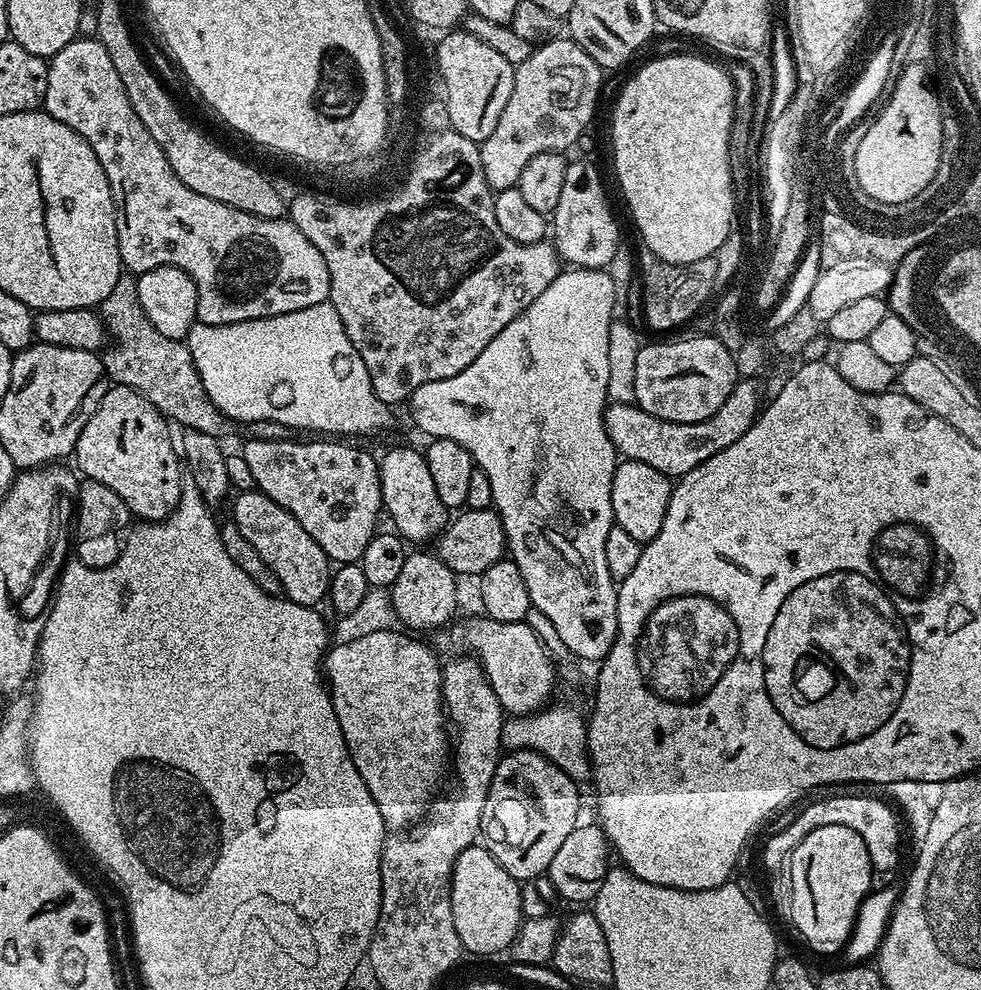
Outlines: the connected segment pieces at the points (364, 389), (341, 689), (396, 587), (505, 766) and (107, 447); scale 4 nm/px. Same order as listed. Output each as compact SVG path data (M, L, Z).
M325 302L318 306L306 306L302 310L294 310L290 314L278 314L270 318L258 318L250 322L238 322L237 324L223 324L214 326L213 324L202 324L197 322L190 329L186 337L186 343L190 350L190 358L194 358L194 366L198 370L198 378L214 406L229 420L239 422L241 420L244 426L251 426L254 422L278 422L282 426L299 430L304 434L327 434L332 438L352 438L348 436L368 436L371 432L380 432L383 428L388 428L392 424L393 409L389 405L383 404L374 394L374 386L370 374L366 370L366 362L354 350L354 342L346 334L346 326L342 326L342 318L338 318L338 310L334 310L331 302Z
M400 630L370 633L366 634L365 637L358 637L354 641L342 642L341 644L333 643L331 647L327 649L326 655L322 661L322 672L326 677L327 687L330 689L334 714L338 714L338 726L342 726L342 738L346 742L348 753L354 762L354 766L358 770L358 774L362 778L362 782L366 782L366 790L370 790L370 798L374 798L378 810L382 810L384 827L388 830L392 830L392 828L404 828L400 830L408 830L424 819L434 800L432 791L439 786L440 779L444 776L444 768L446 772L450 764L450 732L446 727L444 698L440 692L442 660L439 660L439 658L432 653L430 645L423 644L420 640L415 640L415 638L420 638L412 634L405 634L403 631L400 631L401 633L398 631Z
M409 551L402 571L390 589L397 621L401 625L404 623L405 629L415 630L417 633L442 627L456 612L456 583L458 583L456 573L431 551Z
M512 750L501 755L482 810L483 847L516 880L545 875L554 854L581 819L579 791L576 781L542 754Z
M118 384L109 387L90 422L82 426L74 461L93 485L118 494L137 521L164 520L178 506L182 487L182 460L171 430L166 417L141 392Z

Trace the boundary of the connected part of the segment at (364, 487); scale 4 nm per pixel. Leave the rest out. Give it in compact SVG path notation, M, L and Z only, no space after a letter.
M293 438L291 440L253 440L245 439L242 454L246 458L246 463L250 466L250 470L254 473L254 482L259 491L264 492L274 502L278 502L278 506L282 506L290 514L294 514L294 518L298 518L298 526L302 526L302 530L306 530L306 534L310 534L310 538L314 538L314 542L318 542L318 546L322 546L322 550L328 556L329 561L333 565L355 564L362 558L362 554L366 550L366 546L370 546L370 538L376 535L380 516L382 520L382 509L384 507L384 499L382 498L382 486L380 485L380 465L377 457L371 456L368 452L363 452L360 448L351 448L351 443L337 442L332 438Z

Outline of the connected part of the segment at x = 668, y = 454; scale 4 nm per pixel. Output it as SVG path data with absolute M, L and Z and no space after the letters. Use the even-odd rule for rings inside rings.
M752 378L737 379L730 398L726 398L726 402L722 402L720 409L709 420L702 422L666 422L662 418L654 418L654 414L646 414L646 410L637 408L635 404L609 403L608 407L604 409L606 434L610 434L610 442L614 442L617 453L623 459L646 462L646 466L654 466L654 470L658 470L663 476L679 478L690 470L694 470L694 466L702 466L702 462L706 462L706 458L714 458L714 454L718 454L718 450L726 450L726 446L734 446L734 442L738 442L738 438L742 438L742 434L746 434L746 430L750 430L750 426L762 411L760 388L754 381L755 379Z

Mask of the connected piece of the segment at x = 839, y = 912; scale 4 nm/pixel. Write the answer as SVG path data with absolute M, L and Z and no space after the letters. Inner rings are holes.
M818 826L818 830L810 830L810 834L798 842L790 862L790 878L793 879L790 922L808 939L814 951L839 953L845 947L852 936L860 904L870 892L872 871L866 842L862 842L862 834L850 830L850 826Z

